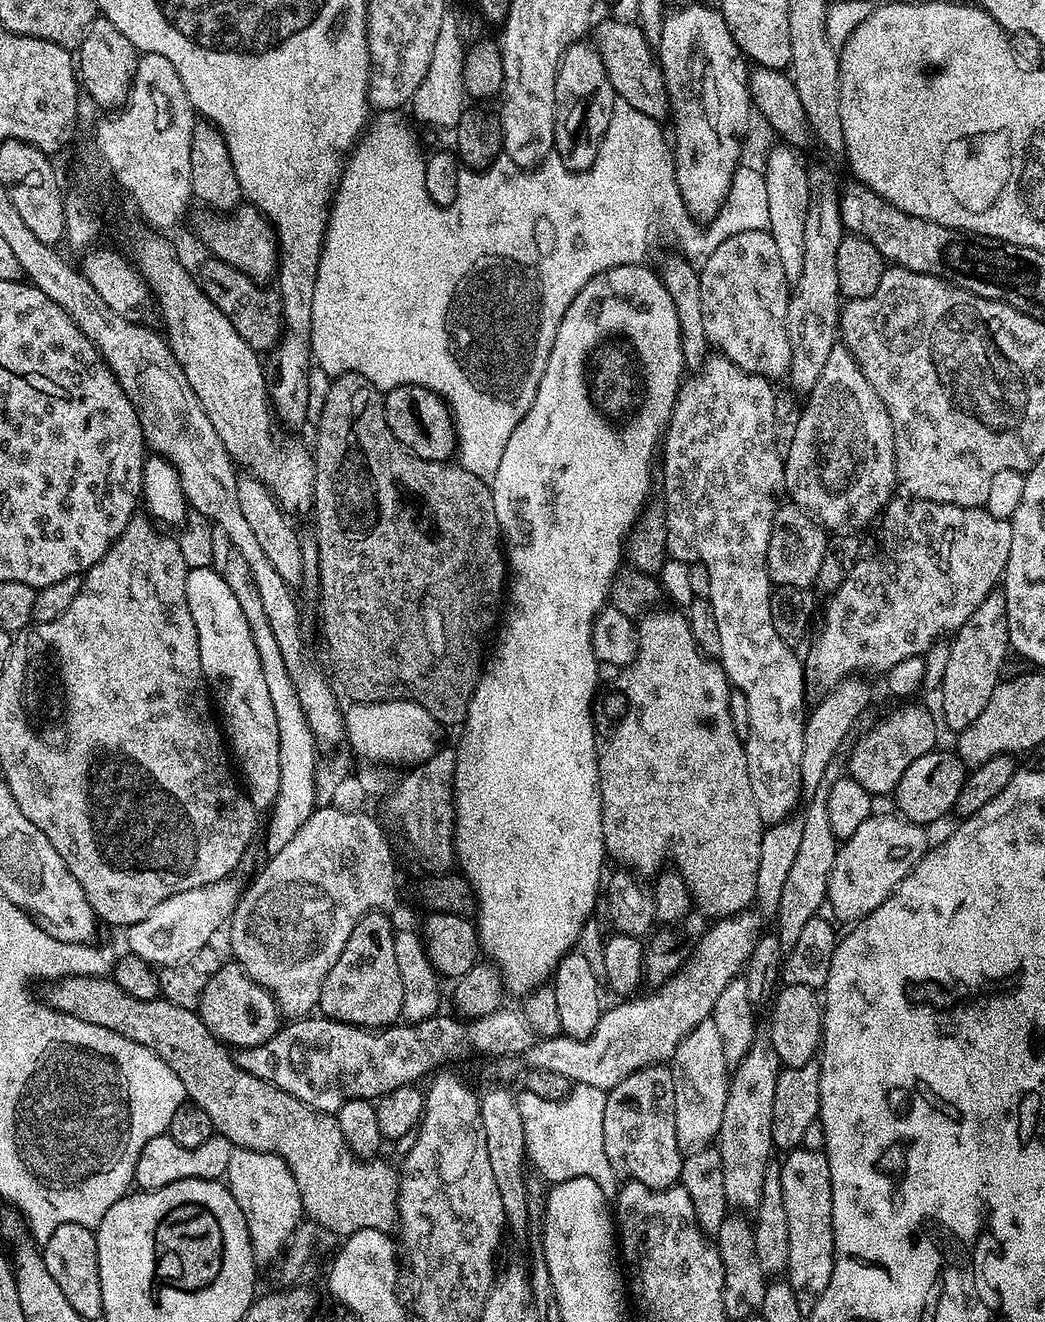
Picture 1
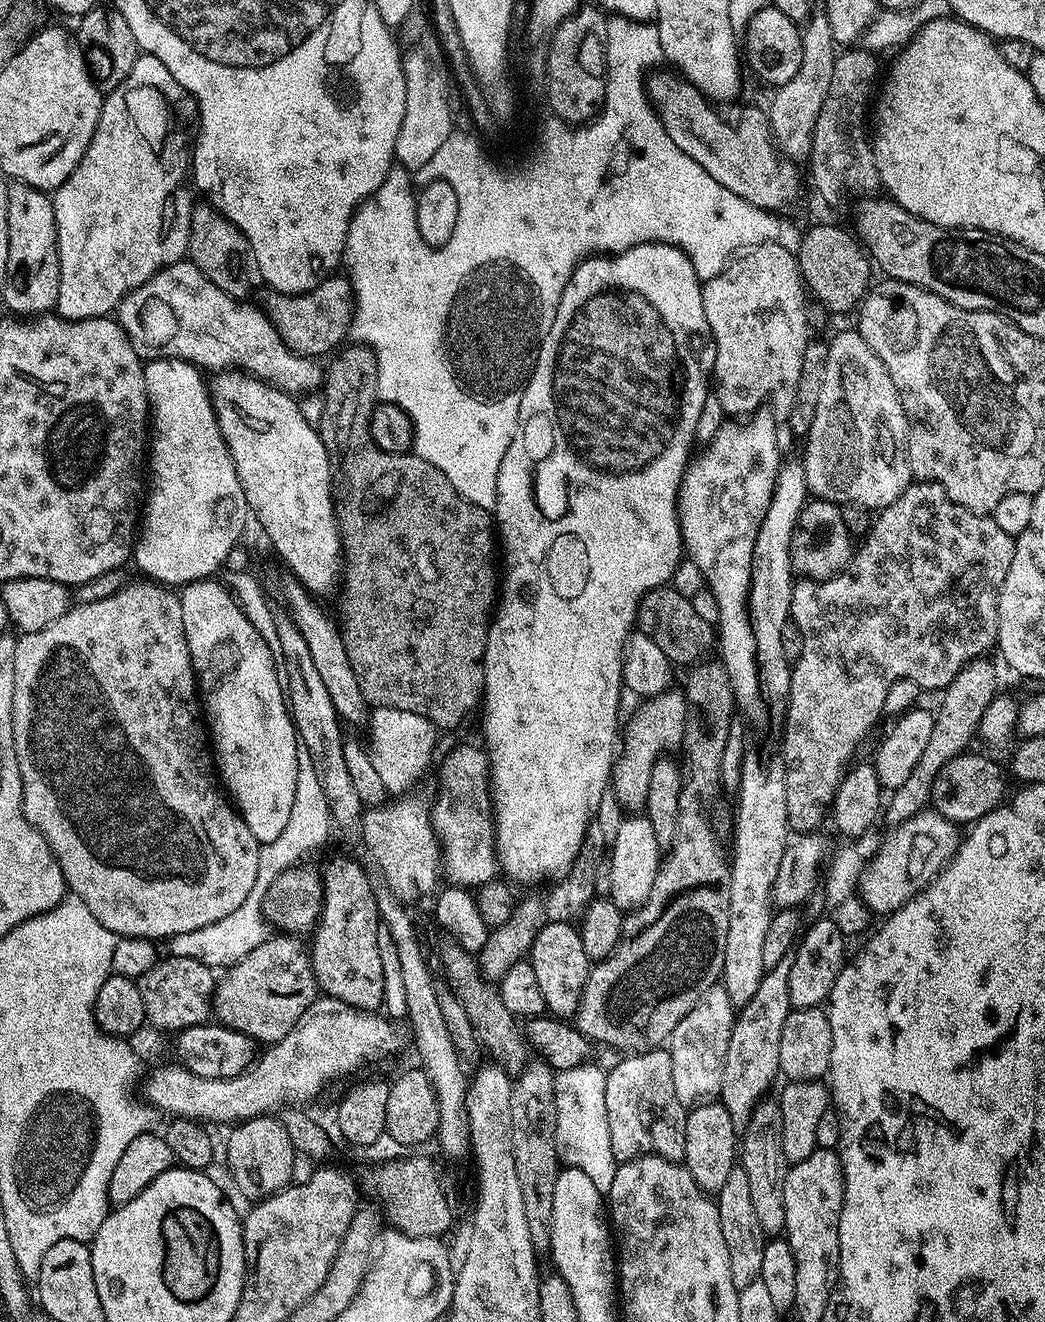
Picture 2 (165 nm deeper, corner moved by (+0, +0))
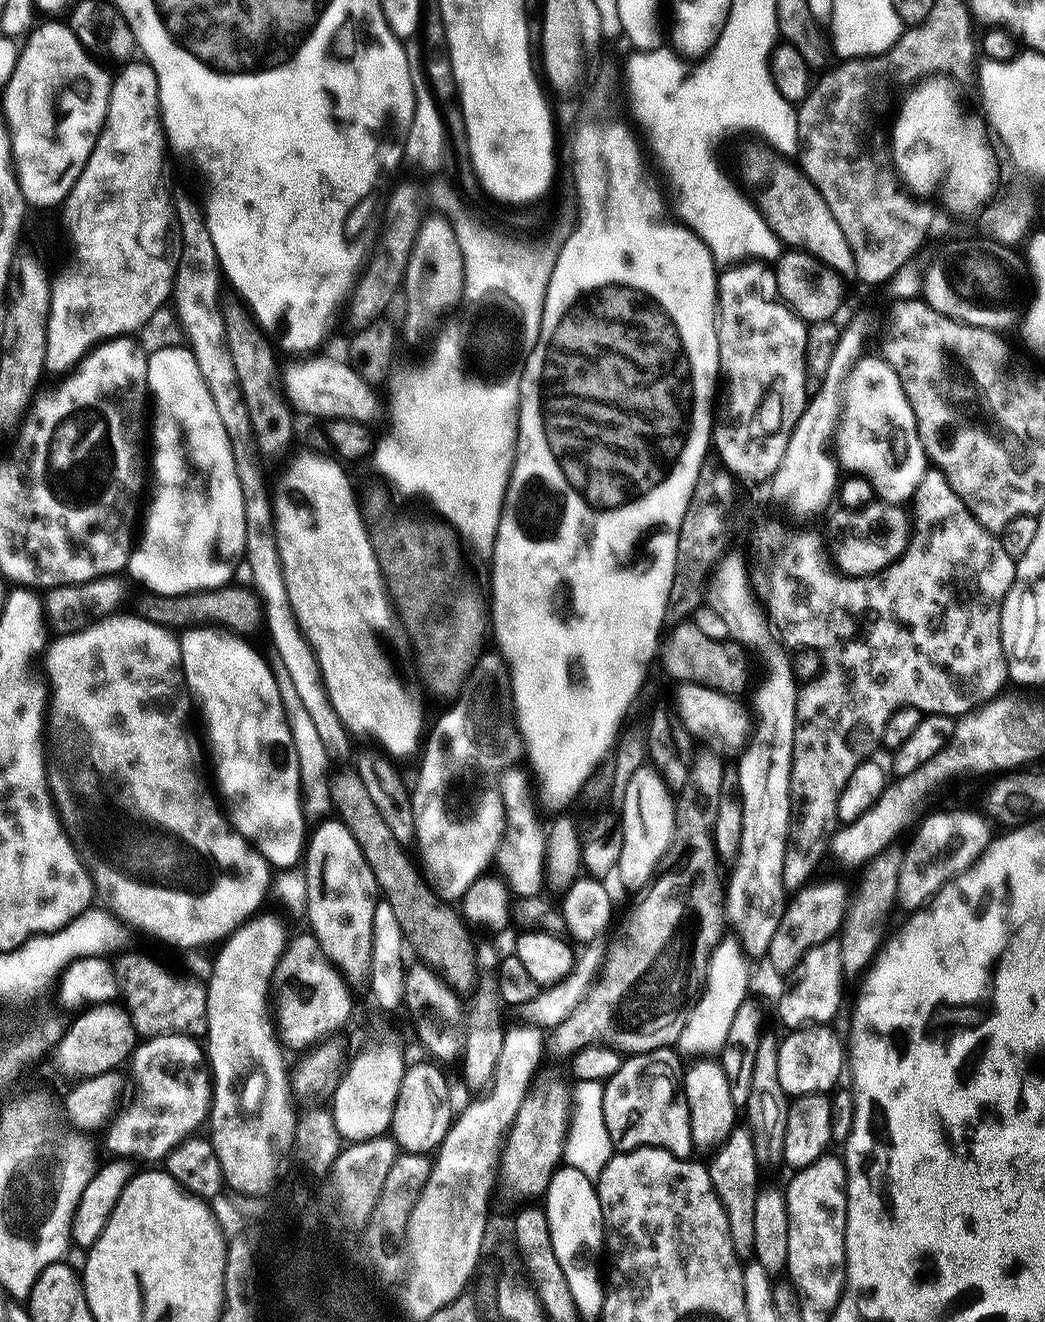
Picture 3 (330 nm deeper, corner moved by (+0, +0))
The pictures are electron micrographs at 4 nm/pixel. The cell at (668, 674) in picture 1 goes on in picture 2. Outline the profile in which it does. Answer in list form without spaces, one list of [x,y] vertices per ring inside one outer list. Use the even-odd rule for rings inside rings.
[[[667,690],[645,699],[640,704],[641,708],[633,714],[628,729],[625,732],[623,729],[622,743],[612,765],[610,790],[616,795],[620,807],[625,810],[643,809],[648,797],[650,770],[654,770],[654,762],[665,754],[672,754],[675,748],[677,751],[682,745],[687,702],[683,691],[674,691]]]

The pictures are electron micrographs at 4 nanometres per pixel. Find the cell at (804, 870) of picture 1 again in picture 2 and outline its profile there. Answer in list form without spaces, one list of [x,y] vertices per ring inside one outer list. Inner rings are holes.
[[[791,951],[782,958],[782,962],[778,962],[778,966],[765,971],[762,982],[758,982],[754,998],[750,998],[750,1002],[739,1009],[732,1024],[718,1100],[726,1106],[726,1110],[730,1110],[730,1118],[737,1130],[743,1130],[750,1122],[750,1114],[754,1114],[757,1104],[769,1095],[768,1087],[775,1082],[780,1072],[778,1050],[782,1046],[782,1026],[786,1026],[786,1018],[793,1011],[790,1002],[790,969],[793,962]]]

